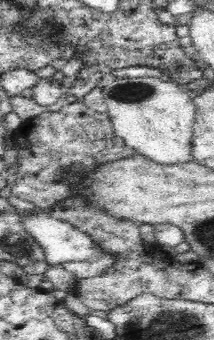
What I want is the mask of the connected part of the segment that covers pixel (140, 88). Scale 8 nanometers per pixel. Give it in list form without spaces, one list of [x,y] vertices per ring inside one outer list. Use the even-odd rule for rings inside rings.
[[[124,77],[112,78],[112,83],[101,87],[109,118],[111,119],[116,135],[124,141],[127,146],[136,149],[148,159],[160,163],[176,163],[190,161],[190,140],[193,134],[193,123],[195,122],[194,94],[184,86],[172,80],[162,81],[156,77]]]

